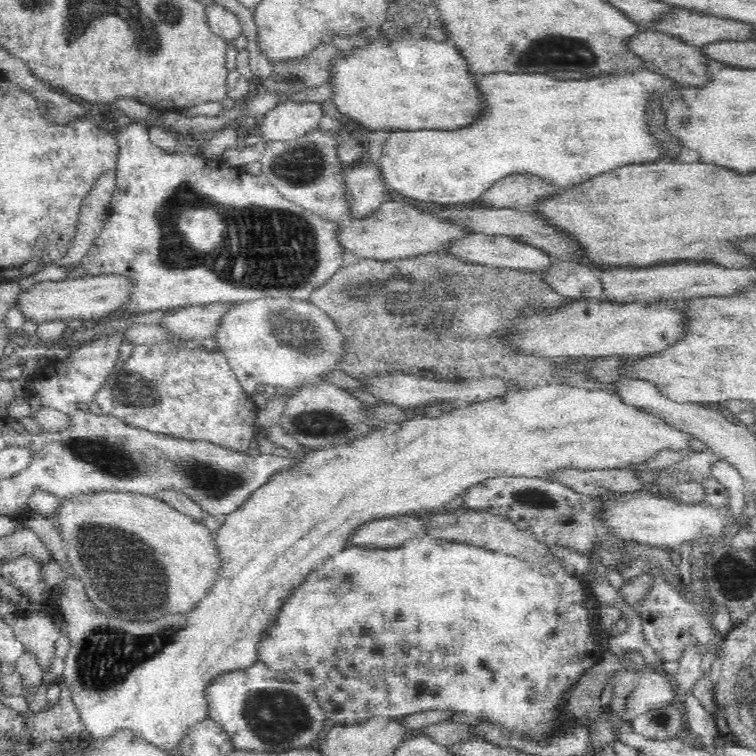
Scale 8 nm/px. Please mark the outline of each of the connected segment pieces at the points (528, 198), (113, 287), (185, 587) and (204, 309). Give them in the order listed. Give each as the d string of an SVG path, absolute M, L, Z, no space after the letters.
M510 175L493 184L480 196L478 205L503 208L532 207L549 194L560 194L558 187L534 175Z
M80 274L64 281L35 283L29 292L20 292L17 302L27 320L34 320L40 325L56 318L68 321L73 318L101 321L123 309L133 293L134 285L133 280L123 274Z
M96 492L96 494L86 494L86 496L76 496L76 498L72 498L72 500L66 499L64 501L64 503L62 504L62 508L60 508L59 516L60 518L54 519L54 521L57 524L57 528L60 530L60 537L63 539L65 549L68 552L69 564L73 567L73 571L76 574L76 576L78 576L83 582L83 585L86 586L86 592L88 592L88 599L96 606L96 610L100 611L101 613L104 612L106 616L132 622L152 622L158 620L159 618L165 617L166 614L185 615L186 613L189 613L191 610L194 610L194 606L196 606L196 604L198 604L198 602L200 602L202 598L208 598L206 594L210 594L210 590L212 590L214 583L219 579L219 576L221 575L222 561L218 547L215 545L216 538L214 539L212 537L212 533L203 523L203 520L192 519L191 516L186 516L185 514L178 512L178 510L174 509L172 506L165 504L164 502L162 502L162 500L157 500L152 495L143 496L142 494L124 493L124 492Z
M214 302L208 305L190 305L189 307L181 307L177 309L176 314L170 314L161 320L161 324L168 330L171 330L176 336L199 342L204 338L215 338L217 330L221 327L223 316L231 311L235 304L240 302Z

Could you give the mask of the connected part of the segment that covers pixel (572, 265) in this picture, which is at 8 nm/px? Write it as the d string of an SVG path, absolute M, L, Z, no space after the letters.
M557 260L543 275L554 292L576 301L606 300L598 269L572 261Z

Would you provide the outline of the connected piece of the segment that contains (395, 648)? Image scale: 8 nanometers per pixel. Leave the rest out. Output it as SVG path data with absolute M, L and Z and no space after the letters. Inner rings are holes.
M428 537L406 541L406 544L401 547L384 549L350 546L326 559L318 569L302 581L297 590L294 590L294 594L284 604L282 612L279 612L274 626L267 632L265 639L260 641L258 658L266 666L275 668L285 679L295 683L300 680L300 674L306 674L300 666L330 666L330 668L335 666L334 670L328 672L328 684L322 684L316 690L319 704L324 710L328 710L328 698L332 700L332 708L330 708L332 712L325 712L331 722L358 724L365 723L367 719L373 717L390 717L399 720L409 714L425 710L452 710L463 712L467 718L476 714L478 718L494 724L502 724L505 728L522 730L528 737L540 741L557 733L556 706L580 680L584 671L594 666L601 656L602 649L592 639L588 610L584 606L584 599L587 596L585 586L578 583L576 576L568 574L554 561L530 562L515 554L502 554L474 544L443 543L436 538ZM354 698L360 698L362 720L356 718L358 710L354 708L356 704Z

